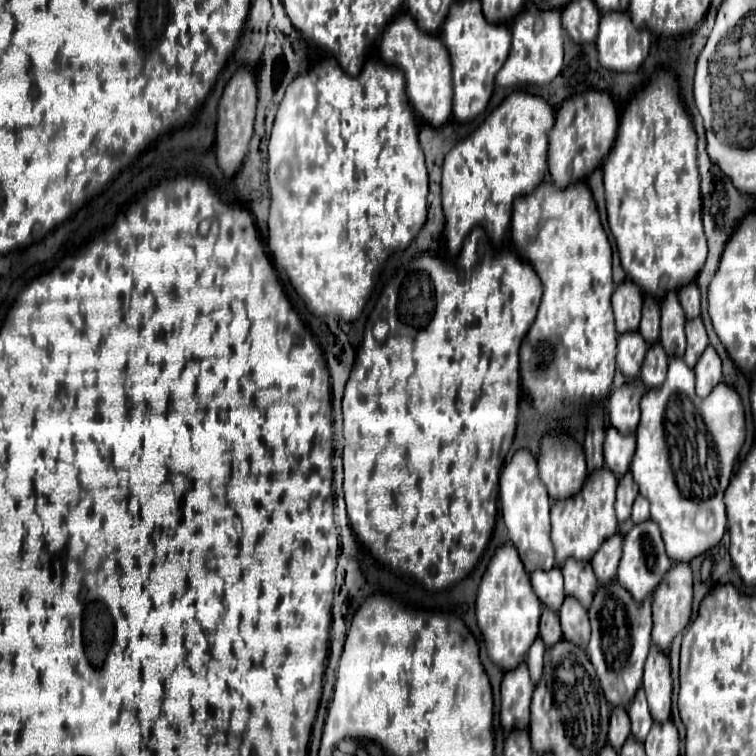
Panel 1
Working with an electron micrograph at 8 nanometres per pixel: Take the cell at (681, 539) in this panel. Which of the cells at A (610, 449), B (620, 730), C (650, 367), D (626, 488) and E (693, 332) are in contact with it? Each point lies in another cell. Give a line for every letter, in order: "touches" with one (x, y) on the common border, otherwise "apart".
A: touches (634, 452)
B: apart
C: touches (664, 379)
D: touches (634, 482)
E: touches (687, 364)

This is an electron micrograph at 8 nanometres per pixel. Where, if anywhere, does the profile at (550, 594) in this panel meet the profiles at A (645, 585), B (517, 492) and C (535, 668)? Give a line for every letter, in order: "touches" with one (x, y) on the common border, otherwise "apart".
A: apart
B: touches (543, 570)
C: apart

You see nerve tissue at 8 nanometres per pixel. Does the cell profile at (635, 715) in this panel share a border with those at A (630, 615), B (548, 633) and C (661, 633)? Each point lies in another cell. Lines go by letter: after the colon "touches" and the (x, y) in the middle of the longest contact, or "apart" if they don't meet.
A: touches (633, 697)
B: apart
C: apart

